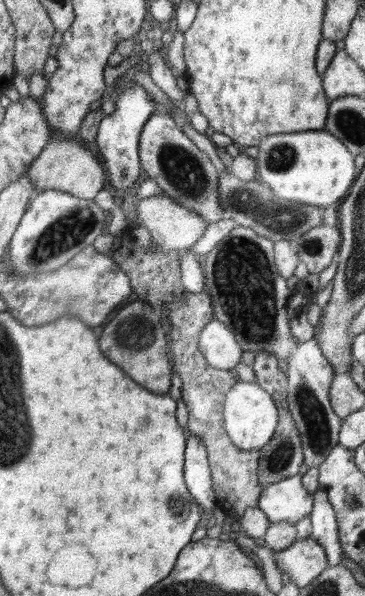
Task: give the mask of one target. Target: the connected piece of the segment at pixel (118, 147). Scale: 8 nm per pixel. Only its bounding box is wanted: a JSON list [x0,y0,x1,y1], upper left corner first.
[95,82,158,191]

